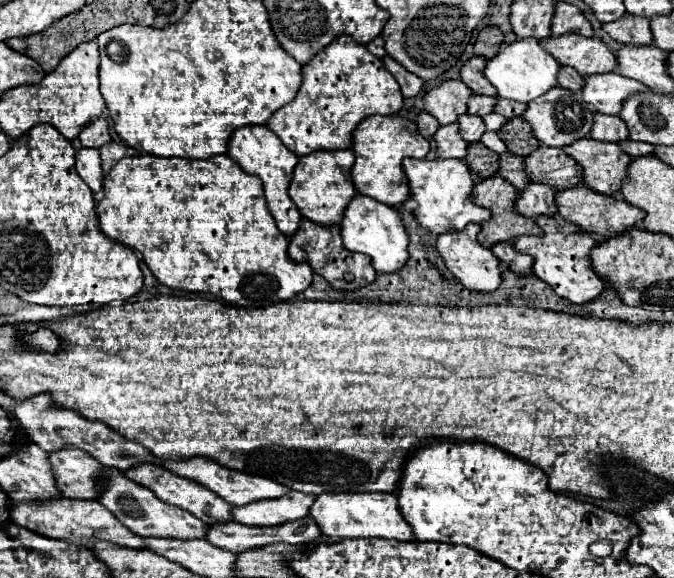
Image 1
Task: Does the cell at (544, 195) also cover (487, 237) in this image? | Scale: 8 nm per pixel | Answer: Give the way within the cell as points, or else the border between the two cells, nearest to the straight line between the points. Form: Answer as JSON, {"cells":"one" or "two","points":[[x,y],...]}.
{"cells":"two","points":[[518,191],[517,200],[514,202],[514,208],[516,209],[516,212],[518,214],[521,214],[522,216],[525,216],[526,218],[534,219]]}

